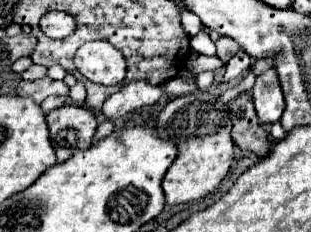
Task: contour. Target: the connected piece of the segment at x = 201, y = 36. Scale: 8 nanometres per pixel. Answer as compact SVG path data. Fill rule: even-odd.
M199 32L197 36L191 38L191 48L199 54L205 54L205 56L215 56L215 44L213 40L209 38L207 32Z

